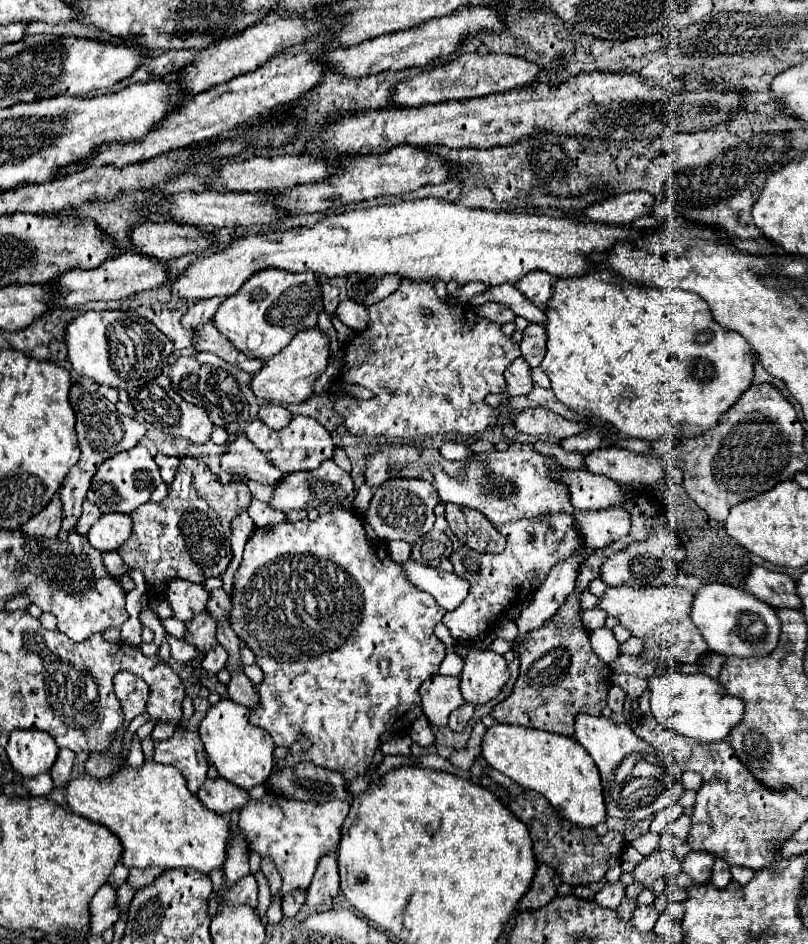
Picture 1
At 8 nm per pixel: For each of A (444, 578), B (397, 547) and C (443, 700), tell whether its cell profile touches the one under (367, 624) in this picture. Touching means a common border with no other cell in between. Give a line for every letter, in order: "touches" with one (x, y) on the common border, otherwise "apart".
A: touches (421, 589)
B: touches (390, 555)
C: touches (419, 691)

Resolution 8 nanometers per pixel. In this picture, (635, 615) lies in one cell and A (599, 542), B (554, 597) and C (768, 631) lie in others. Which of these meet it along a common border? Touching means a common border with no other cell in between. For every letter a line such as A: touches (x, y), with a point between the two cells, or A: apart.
A: apart
B: apart
C: touches (694, 624)

